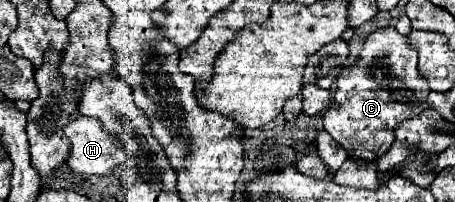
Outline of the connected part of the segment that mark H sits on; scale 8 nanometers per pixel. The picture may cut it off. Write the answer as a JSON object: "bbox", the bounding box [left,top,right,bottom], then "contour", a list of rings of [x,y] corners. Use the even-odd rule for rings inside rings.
{"bbox":[64,116,128,176],"contour":[[[80,116],[64,128],[64,134],[72,144],[66,164],[80,176],[108,174],[128,158],[118,138],[104,132],[96,118]]]}

